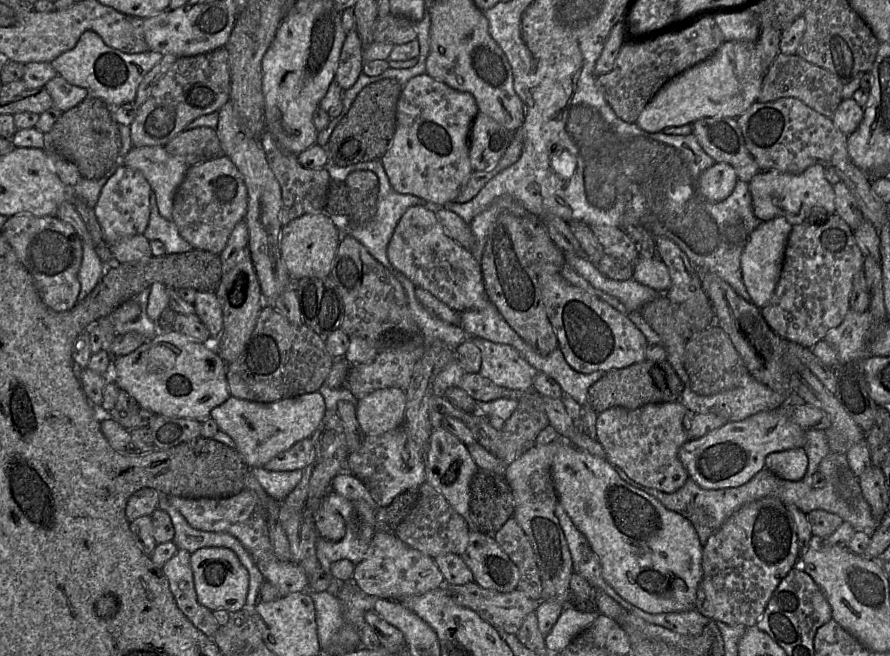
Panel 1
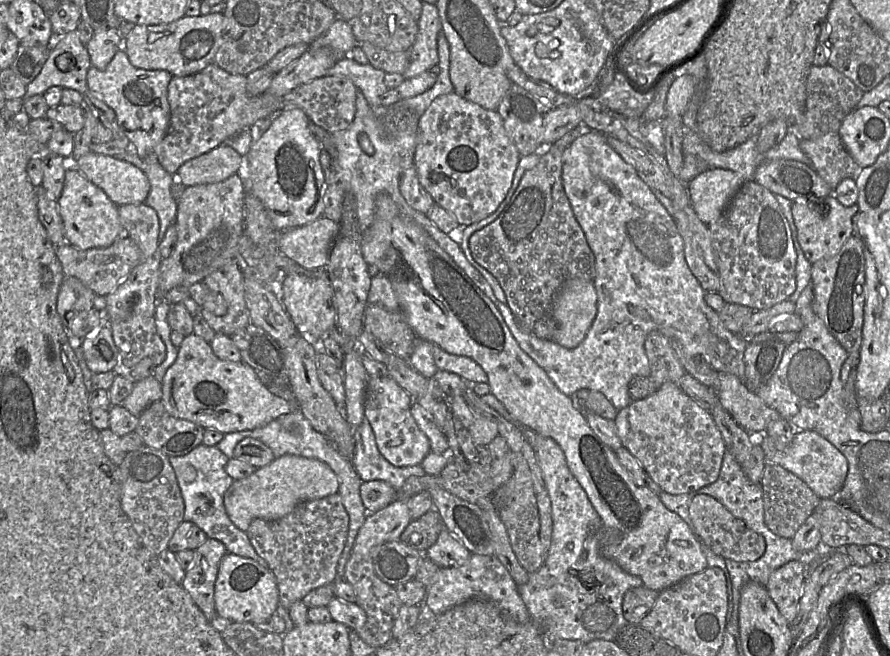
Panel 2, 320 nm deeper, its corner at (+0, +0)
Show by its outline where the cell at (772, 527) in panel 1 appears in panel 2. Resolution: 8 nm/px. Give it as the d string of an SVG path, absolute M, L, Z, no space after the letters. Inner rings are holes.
M796 559L772 572L765 585L769 595L790 626L797 616L805 578L806 559Z

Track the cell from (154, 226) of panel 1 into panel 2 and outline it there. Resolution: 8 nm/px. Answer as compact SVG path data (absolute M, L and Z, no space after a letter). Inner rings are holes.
M130 142L126 149L113 156L128 161L137 166L146 175L150 188L144 203L153 208L159 219L158 242L160 242L169 227L174 223L177 214L177 201L173 198L173 176L159 164L155 154L141 158Z

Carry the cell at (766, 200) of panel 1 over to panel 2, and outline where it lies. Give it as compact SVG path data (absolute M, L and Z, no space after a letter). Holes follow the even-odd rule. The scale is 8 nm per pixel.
M829 195L820 203L792 201L791 209L798 242L806 259L811 264L836 255L845 242L853 235L852 221L858 212L857 204L844 206L834 195Z

